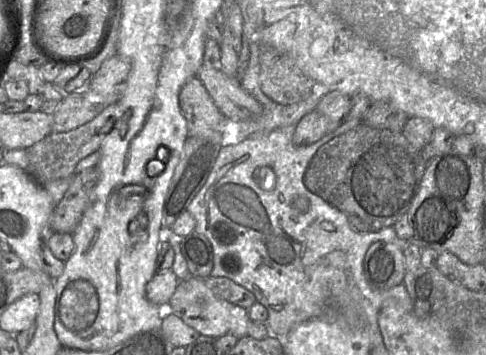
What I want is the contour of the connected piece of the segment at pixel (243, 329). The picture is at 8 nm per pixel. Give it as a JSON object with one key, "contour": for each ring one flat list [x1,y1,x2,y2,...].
{"contour":[[193,276,179,281,164,311,165,313,170,312,175,314,200,335,215,339,227,334,233,335,237,339,248,335,250,318,247,310,217,298,206,286,203,279]]}

